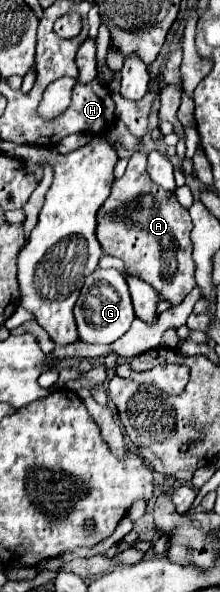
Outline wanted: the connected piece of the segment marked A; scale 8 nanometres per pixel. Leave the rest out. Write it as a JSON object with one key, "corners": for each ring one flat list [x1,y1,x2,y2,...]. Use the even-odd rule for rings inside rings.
{"corners":[[133,153,123,177,113,183,113,193,97,211,97,241,103,253,123,259,125,273,149,283,161,299,181,303,195,283,193,243,189,239,193,221,185,207,179,205,173,193,157,187,147,171,147,155],[147,199,153,199,147,203]]}

